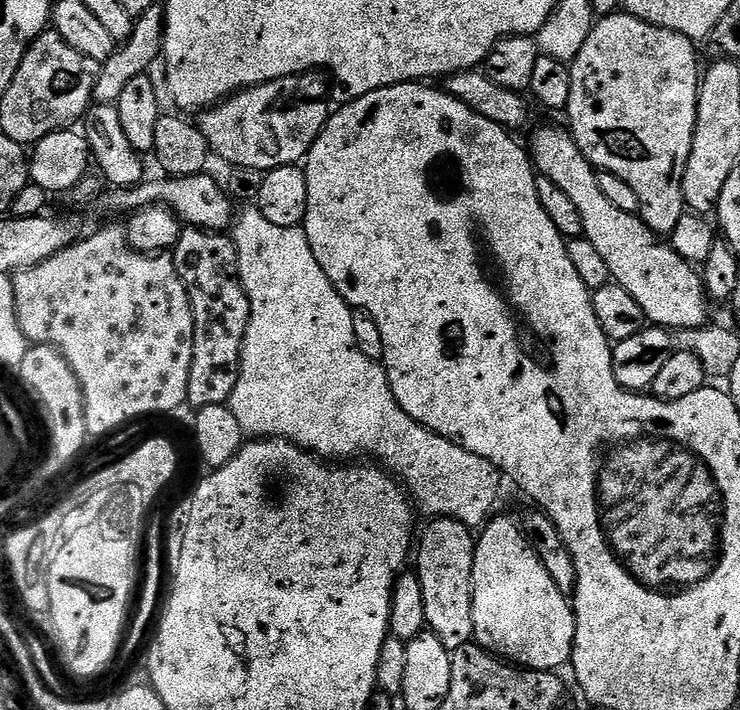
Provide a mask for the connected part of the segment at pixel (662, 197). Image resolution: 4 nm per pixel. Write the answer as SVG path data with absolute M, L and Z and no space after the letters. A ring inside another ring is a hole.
M621 10L599 17L593 23L590 38L586 38L582 50L578 50L578 58L570 65L570 102L566 115L572 136L593 168L622 178L622 182L634 190L640 219L661 238L671 237L678 218L686 211L682 178L696 133L696 107L702 79L702 63L696 48L690 38Z

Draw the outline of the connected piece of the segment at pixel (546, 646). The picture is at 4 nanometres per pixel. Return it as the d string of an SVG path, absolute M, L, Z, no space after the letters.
M498 516L489 519L476 542L472 575L472 634L475 643L519 667L532 668L535 672L556 672L572 659L576 619L569 597L554 586L554 578L550 578L546 566L542 566L521 525L517 521L515 524L508 516Z

